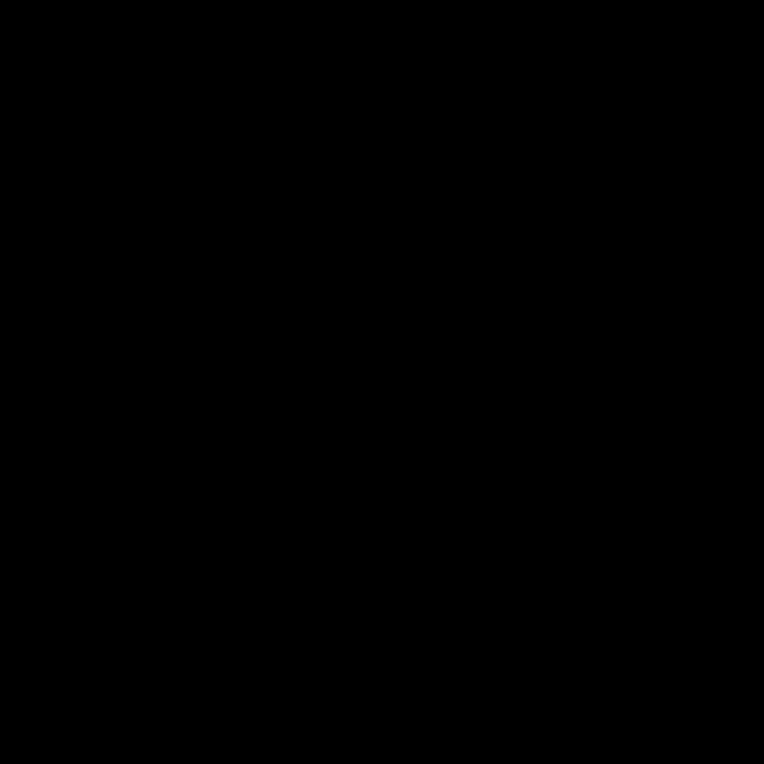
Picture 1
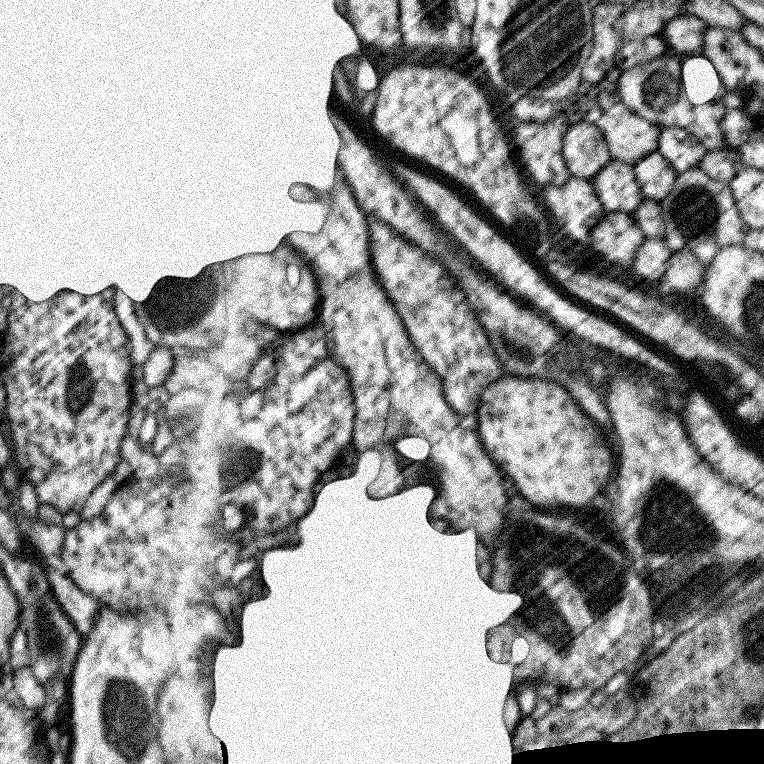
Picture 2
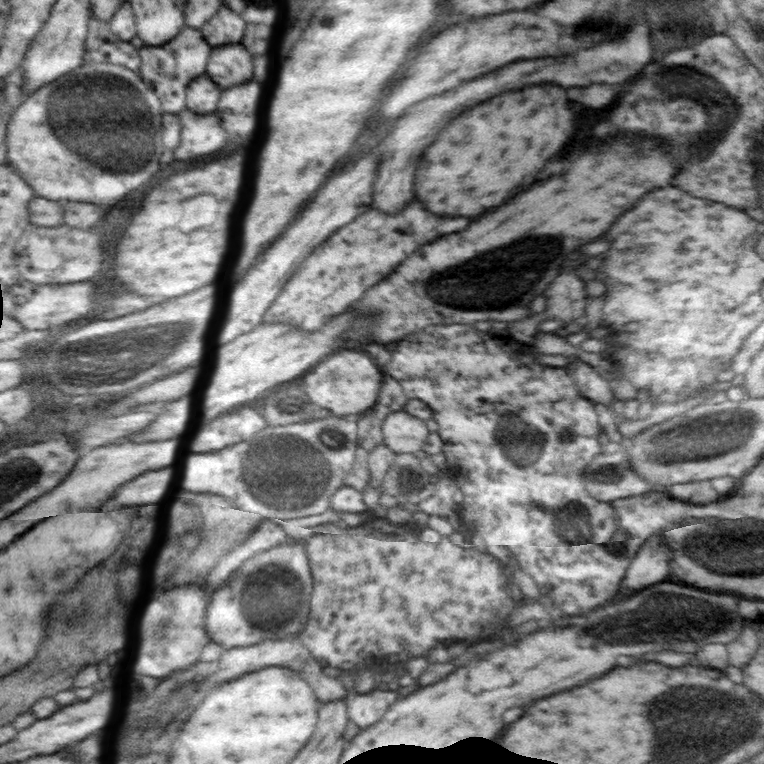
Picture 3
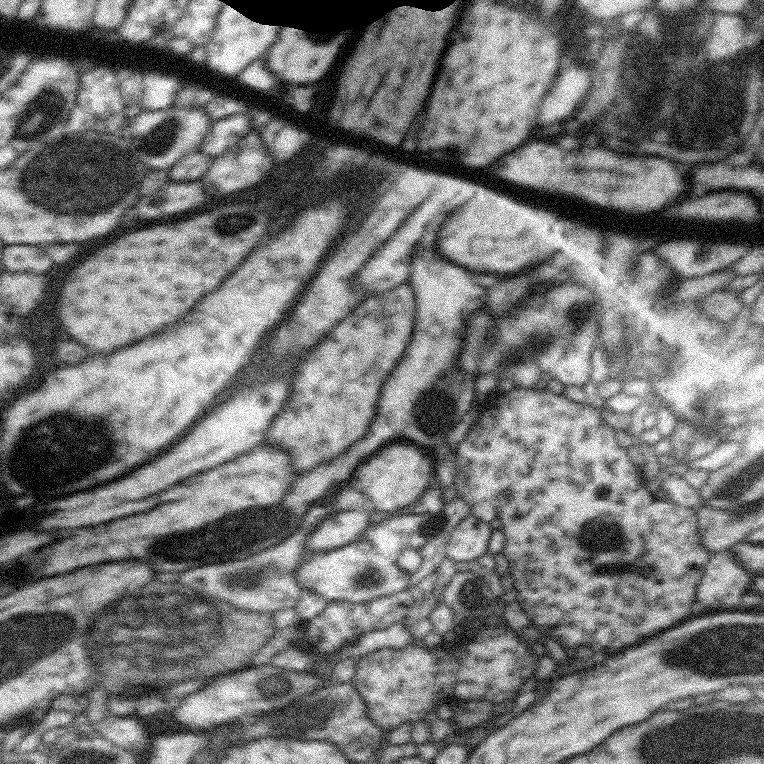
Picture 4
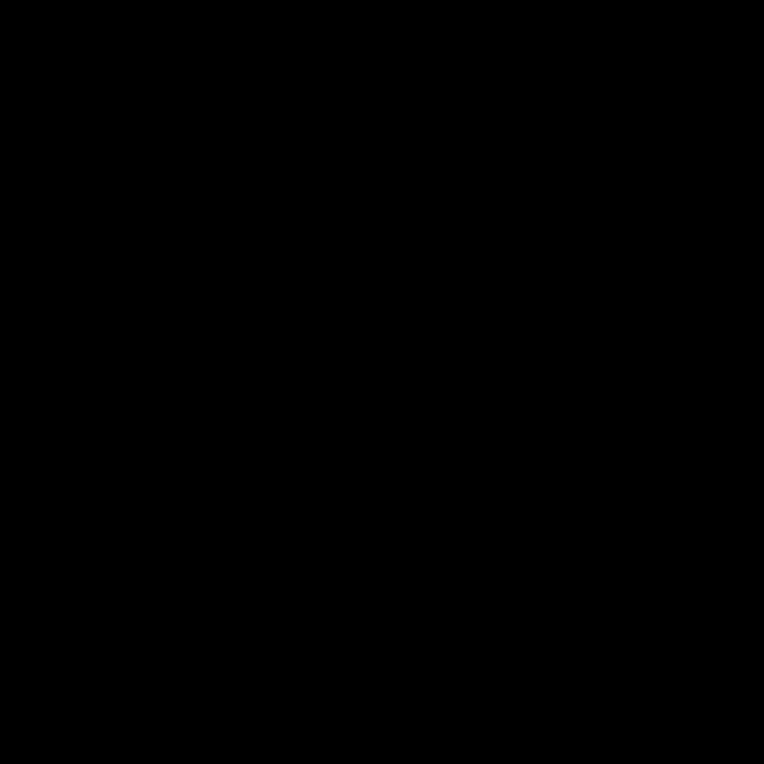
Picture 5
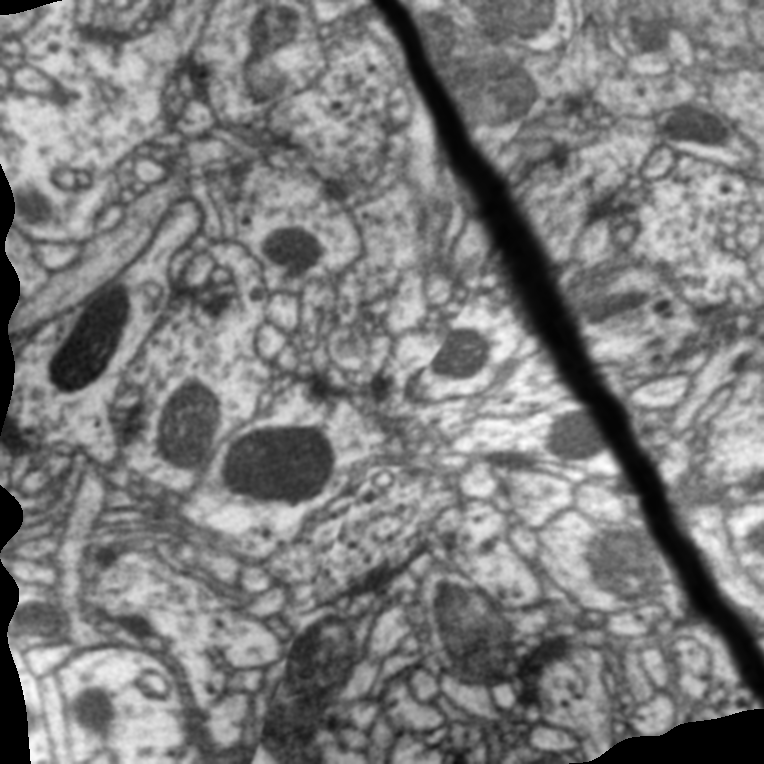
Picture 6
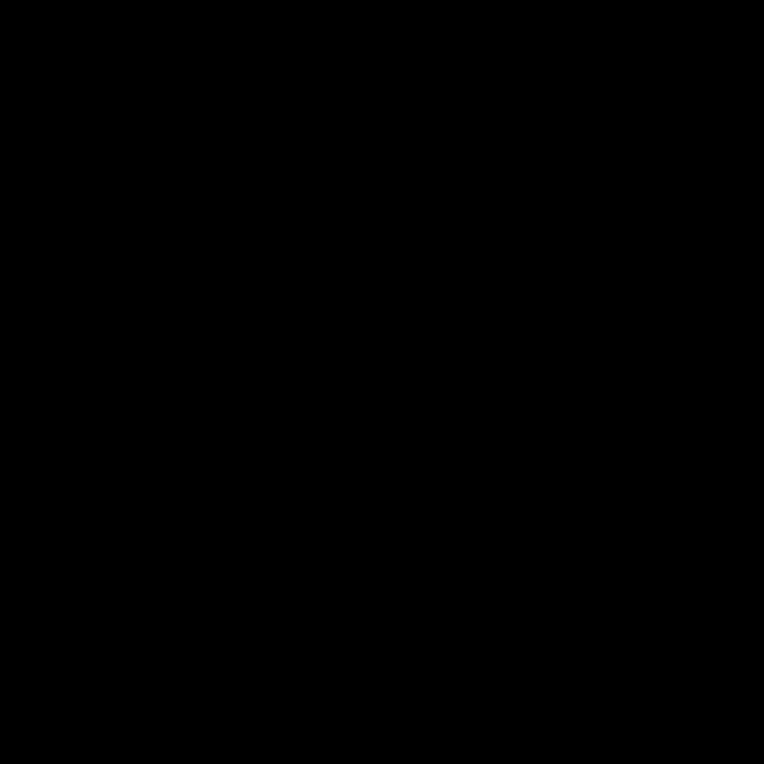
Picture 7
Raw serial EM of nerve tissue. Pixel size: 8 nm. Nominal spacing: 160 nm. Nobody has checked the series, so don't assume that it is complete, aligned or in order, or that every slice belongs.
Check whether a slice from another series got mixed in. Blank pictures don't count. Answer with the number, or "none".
6

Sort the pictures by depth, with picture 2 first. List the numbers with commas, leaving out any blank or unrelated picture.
2, 3, 4

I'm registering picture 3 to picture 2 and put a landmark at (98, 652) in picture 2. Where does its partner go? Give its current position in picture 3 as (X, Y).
(666, 571)

